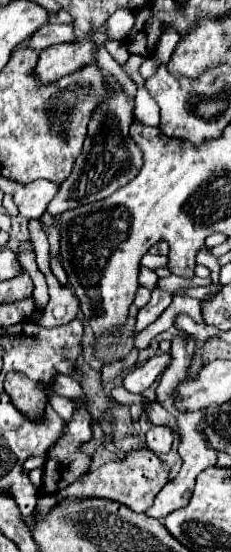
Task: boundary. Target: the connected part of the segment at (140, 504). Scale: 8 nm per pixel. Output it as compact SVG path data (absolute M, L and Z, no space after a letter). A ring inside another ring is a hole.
M140 449L140 451L126 453L126 457L122 461L110 461L110 463L104 463L100 469L86 473L86 477L82 477L82 481L62 489L60 497L80 497L80 499L104 497L104 499L124 503L130 509L134 509L136 513L144 513L166 483L168 483L166 463L162 463L152 451Z

